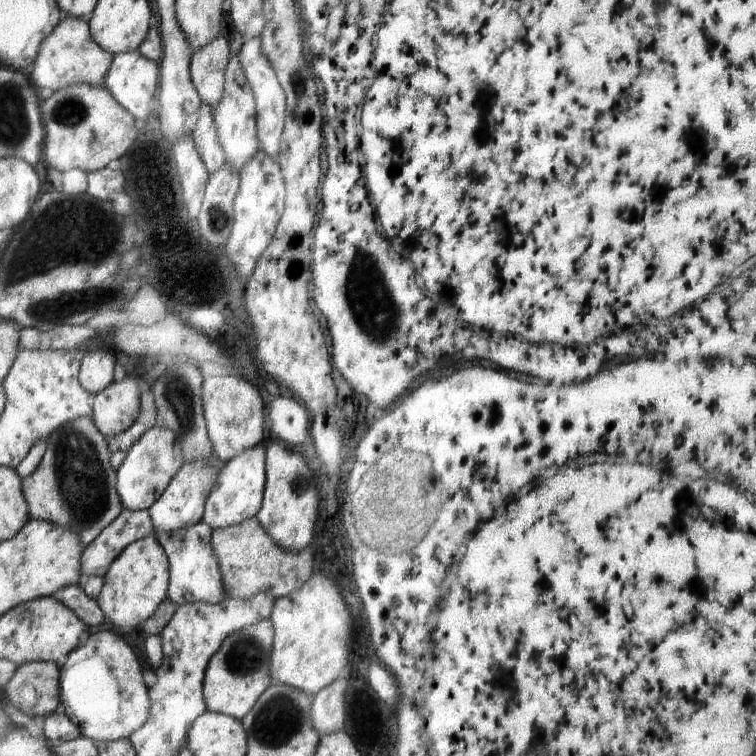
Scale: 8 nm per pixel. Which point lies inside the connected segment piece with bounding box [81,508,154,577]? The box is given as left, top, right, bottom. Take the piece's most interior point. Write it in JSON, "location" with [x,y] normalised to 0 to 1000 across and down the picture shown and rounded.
{"location":[172,694]}

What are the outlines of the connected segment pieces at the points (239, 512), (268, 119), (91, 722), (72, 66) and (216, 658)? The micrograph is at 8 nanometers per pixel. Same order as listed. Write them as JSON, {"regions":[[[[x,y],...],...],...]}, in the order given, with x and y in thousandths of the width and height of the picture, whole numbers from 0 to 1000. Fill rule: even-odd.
{"regions":[[[[341,587],[306,606],[288,624],[286,638],[272,660],[267,690],[282,700],[295,700],[320,693],[337,684],[347,669],[352,643],[352,590]]],[[[345,48],[329,50],[323,56],[316,69],[316,78],[323,91],[328,111],[333,118],[340,146],[340,181],[344,196],[349,197],[358,208],[365,208],[370,196],[372,177],[377,165],[377,122],[368,108],[365,97],[348,70]]],[[[153,833],[124,836],[79,884],[81,938],[108,972],[126,981],[169,978],[198,947],[196,909],[164,839]]],[[[85,21],[69,45],[53,57],[53,66],[41,95],[42,111],[50,120],[66,116],[69,122],[106,110],[130,116],[138,115],[138,104],[148,78],[148,70],[140,69],[124,56],[118,32],[111,25]]],[[[347,819],[299,843],[276,870],[269,899],[269,919],[278,942],[304,946],[319,954],[341,922],[358,906],[358,862],[364,836],[358,820]]]]}

